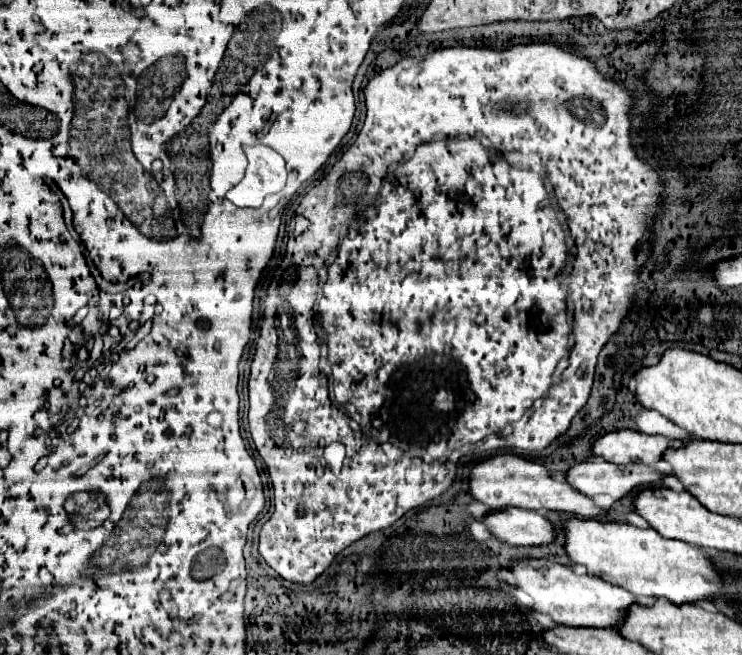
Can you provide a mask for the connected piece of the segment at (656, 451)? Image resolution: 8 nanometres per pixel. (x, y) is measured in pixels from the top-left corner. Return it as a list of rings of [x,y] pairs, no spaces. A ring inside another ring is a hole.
[[[614,430],[592,442],[594,456],[614,464],[642,462],[652,464],[662,458],[666,446],[682,446],[682,440],[670,440],[664,436],[650,436],[634,430]]]

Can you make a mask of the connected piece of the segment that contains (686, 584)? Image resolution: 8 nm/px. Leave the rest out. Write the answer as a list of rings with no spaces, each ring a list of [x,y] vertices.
[[[566,518],[560,532],[564,536],[564,550],[572,562],[586,566],[588,574],[624,588],[638,598],[666,598],[668,602],[688,604],[724,596],[718,570],[704,550],[664,538],[652,528],[644,530],[634,524],[596,518]]]

